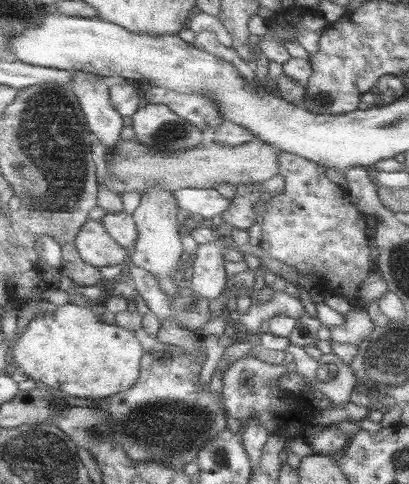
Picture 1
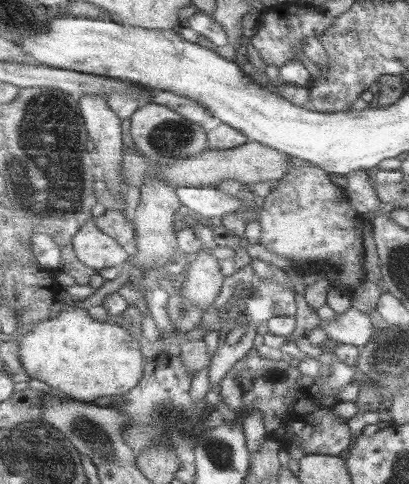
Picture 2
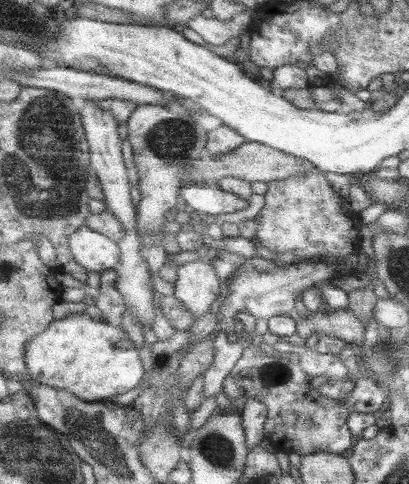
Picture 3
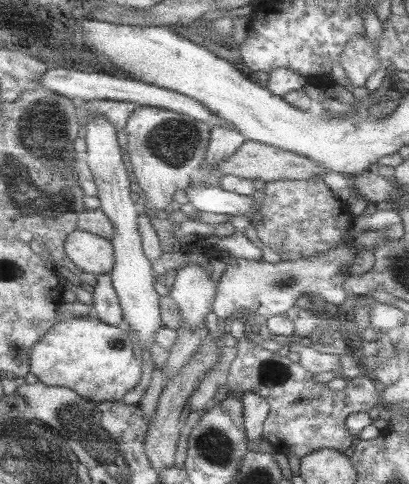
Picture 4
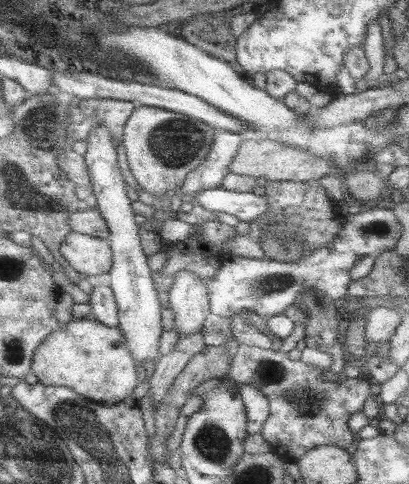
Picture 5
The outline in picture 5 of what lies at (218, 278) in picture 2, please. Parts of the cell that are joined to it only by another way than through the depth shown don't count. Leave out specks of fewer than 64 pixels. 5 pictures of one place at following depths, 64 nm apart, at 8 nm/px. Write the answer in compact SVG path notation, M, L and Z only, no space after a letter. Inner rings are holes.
M189 270L179 272L169 296L169 306L175 312L175 330L179 334L199 334L211 316L211 284L201 282Z

